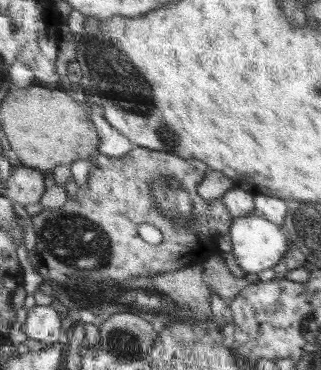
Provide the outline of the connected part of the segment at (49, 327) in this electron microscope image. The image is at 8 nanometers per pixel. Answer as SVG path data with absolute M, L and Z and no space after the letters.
M35 305L28 311L25 333L28 337L46 344L60 341L62 337L62 317L50 305Z

